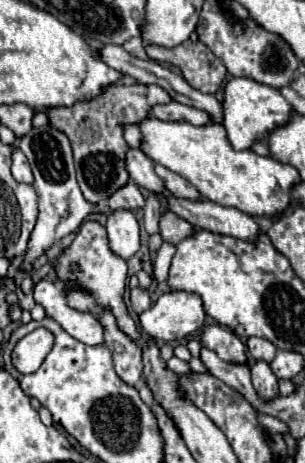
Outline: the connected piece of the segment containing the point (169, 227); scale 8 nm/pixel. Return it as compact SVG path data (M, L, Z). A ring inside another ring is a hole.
M166 209L160 217L160 235L162 235L162 241L170 243L170 245L178 245L180 241L192 237L196 233L196 229L184 221L182 217L178 217L176 213L172 213L170 209Z

